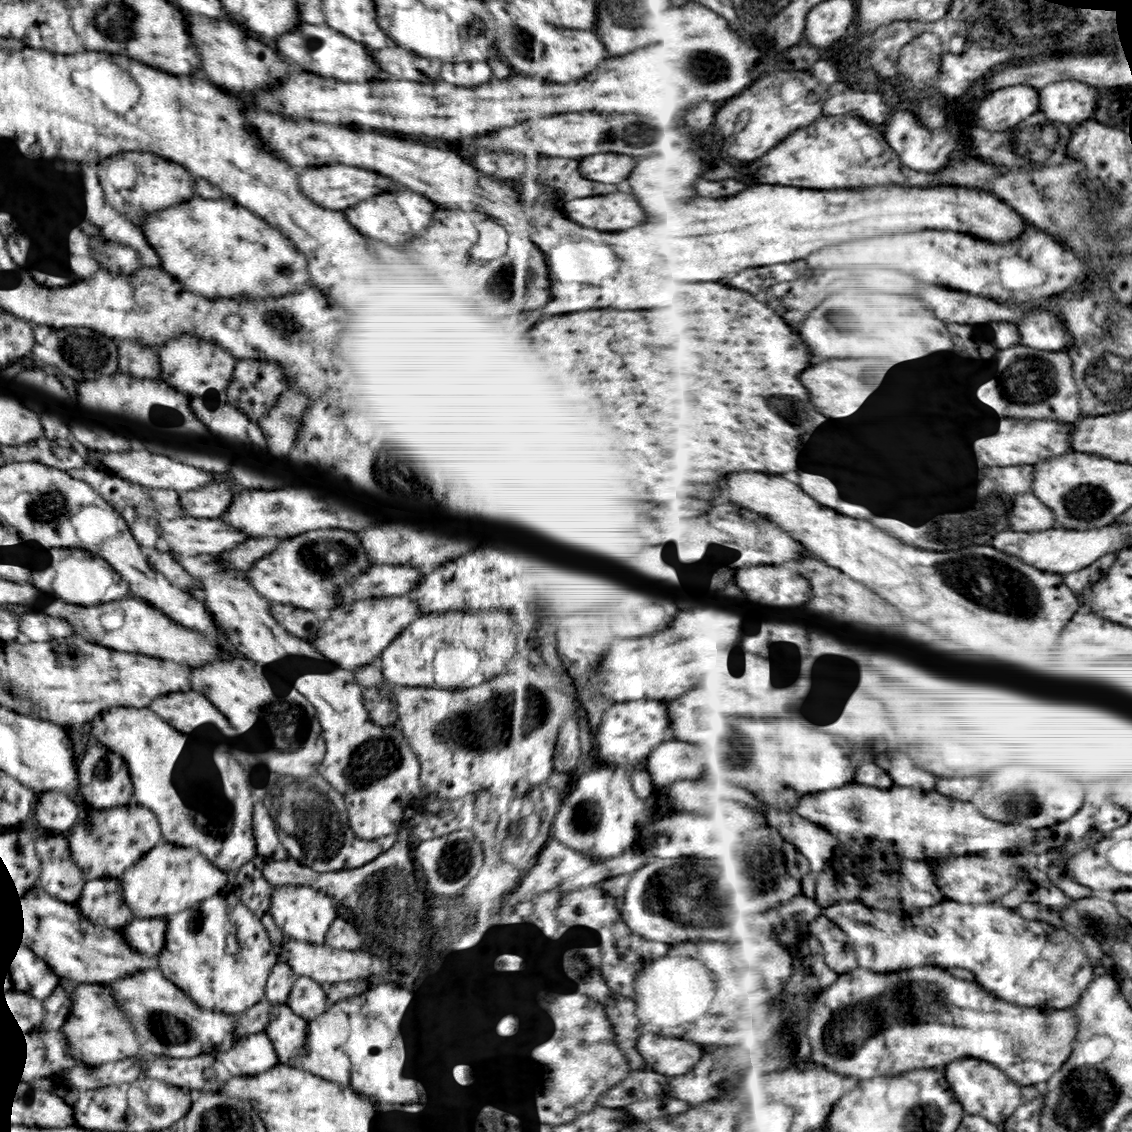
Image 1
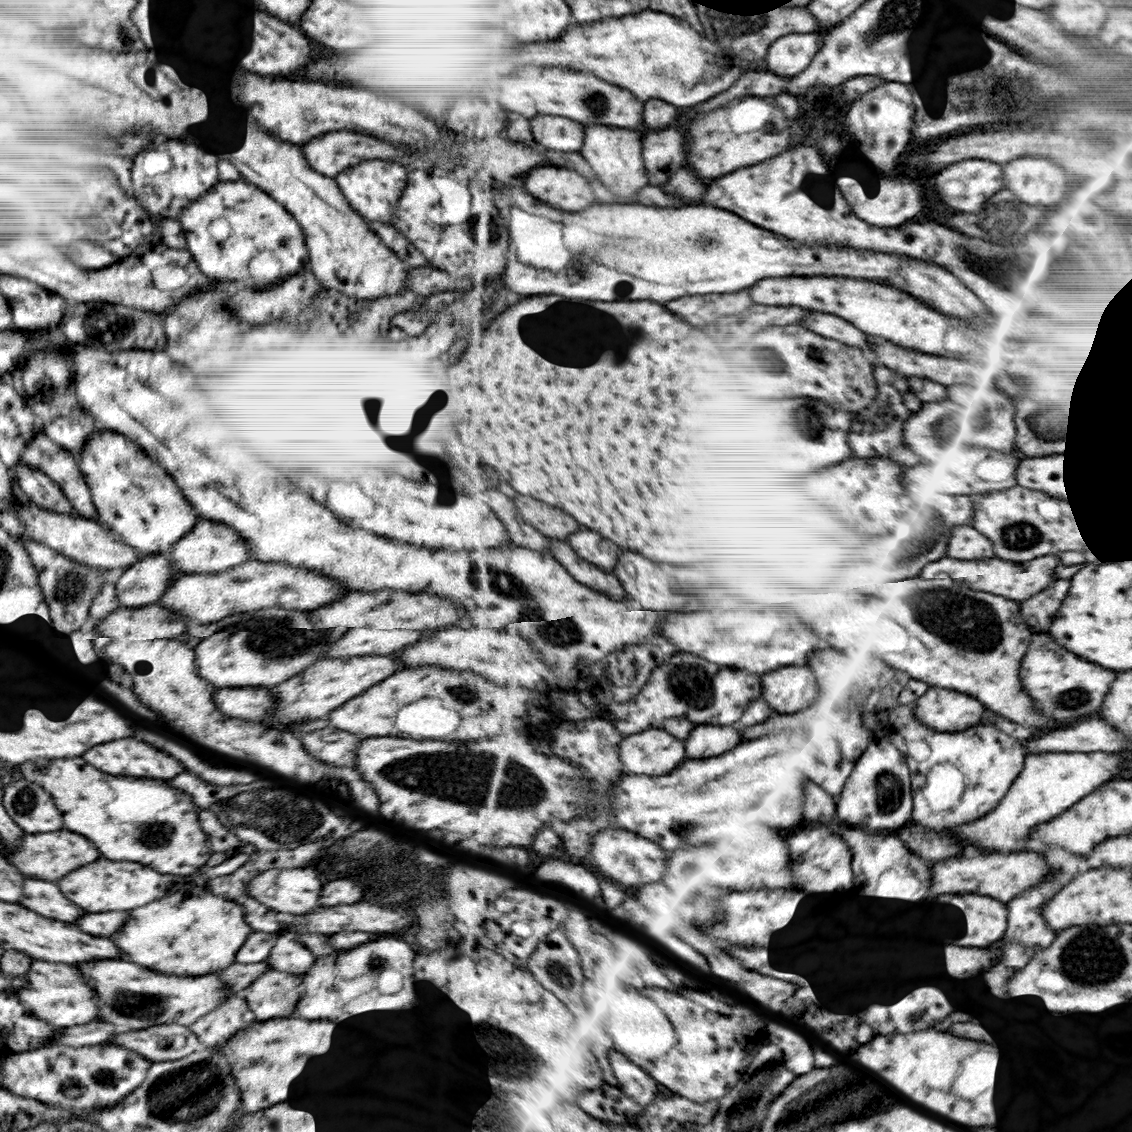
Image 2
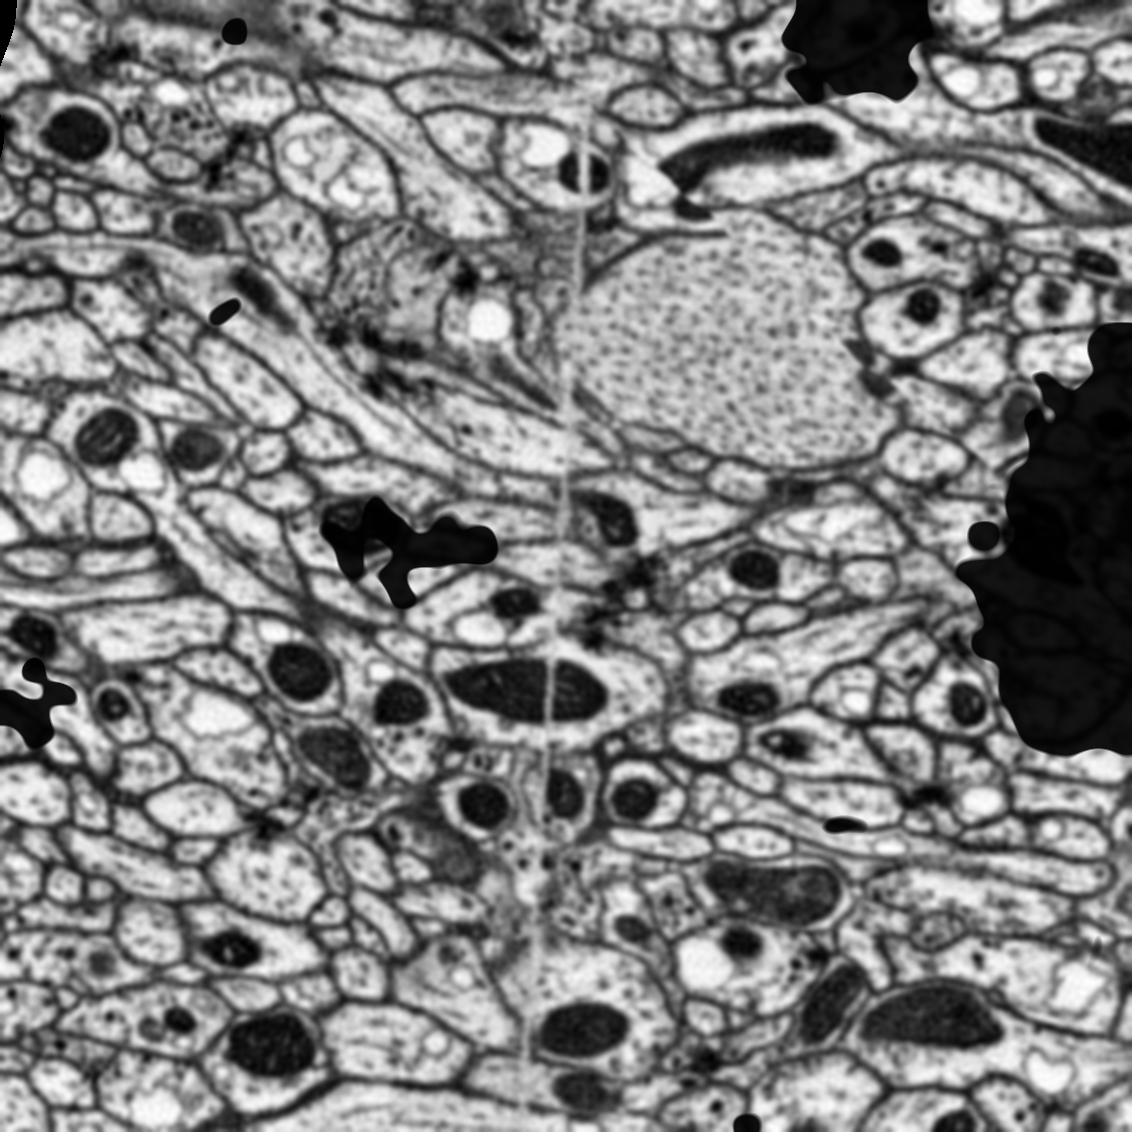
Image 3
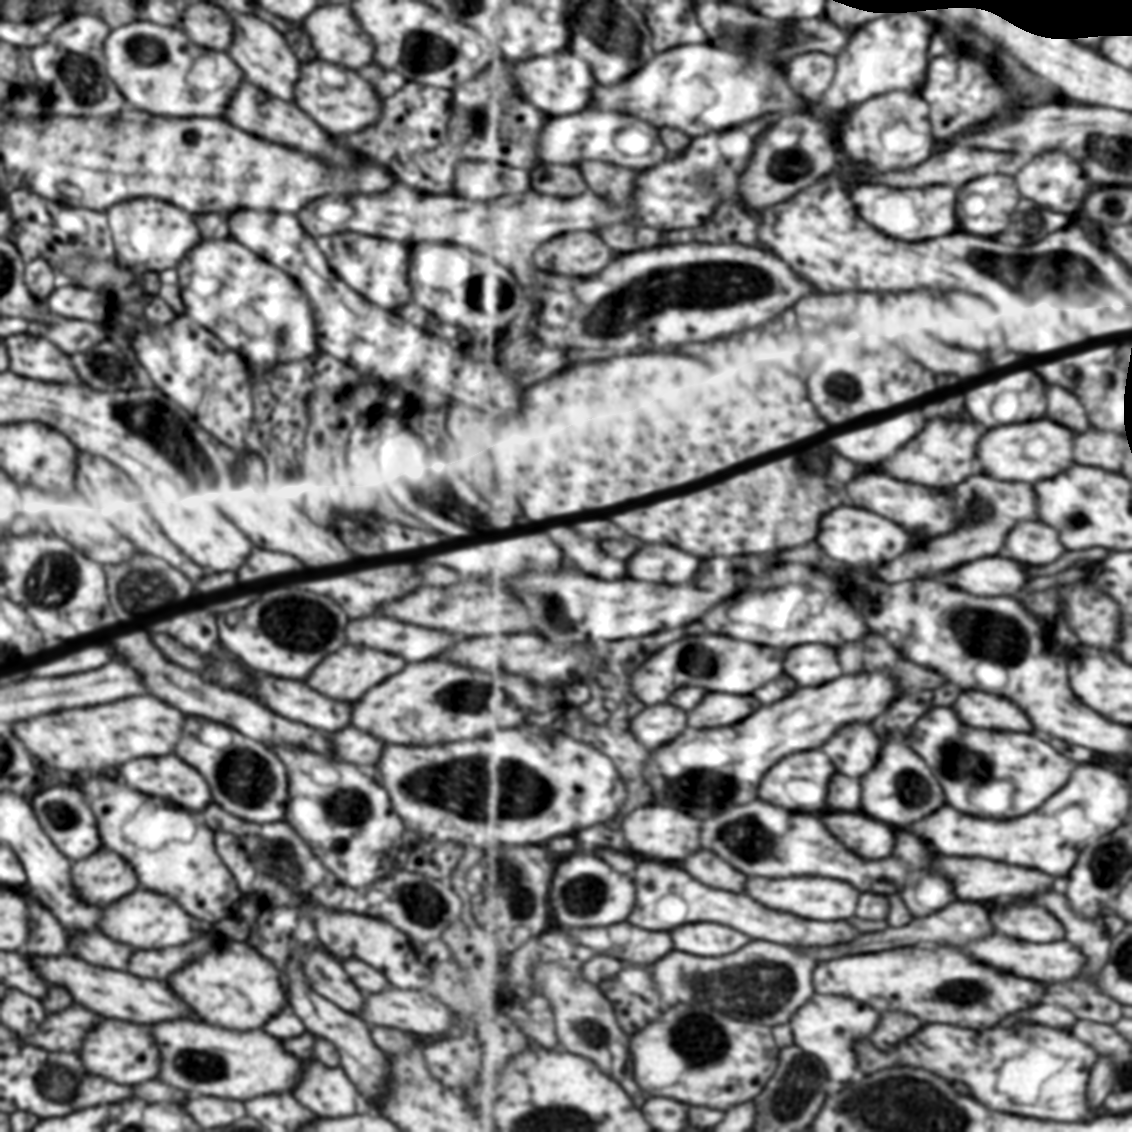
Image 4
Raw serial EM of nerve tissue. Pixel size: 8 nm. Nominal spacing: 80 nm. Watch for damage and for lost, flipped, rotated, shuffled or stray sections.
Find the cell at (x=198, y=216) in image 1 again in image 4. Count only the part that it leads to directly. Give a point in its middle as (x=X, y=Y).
(x=244, y=279)

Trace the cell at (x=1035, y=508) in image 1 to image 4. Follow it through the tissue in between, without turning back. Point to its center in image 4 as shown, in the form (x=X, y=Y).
(x=1031, y=542)

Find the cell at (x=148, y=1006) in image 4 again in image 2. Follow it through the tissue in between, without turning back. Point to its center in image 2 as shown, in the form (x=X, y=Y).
(x=13, y=927)

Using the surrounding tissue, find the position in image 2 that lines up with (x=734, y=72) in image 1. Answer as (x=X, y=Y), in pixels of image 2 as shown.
(x=691, y=84)

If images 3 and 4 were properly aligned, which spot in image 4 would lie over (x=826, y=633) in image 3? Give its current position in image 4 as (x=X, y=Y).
(x=768, y=723)

